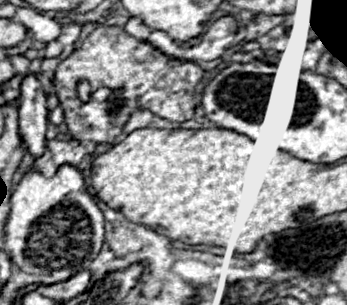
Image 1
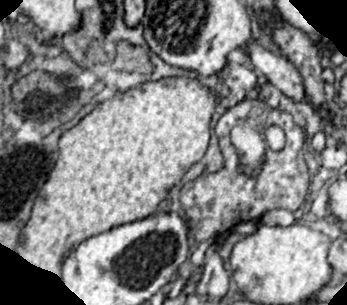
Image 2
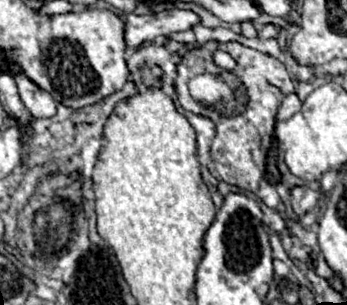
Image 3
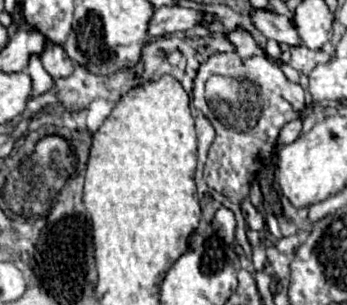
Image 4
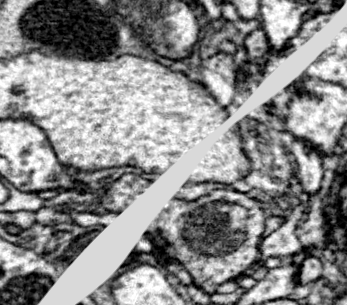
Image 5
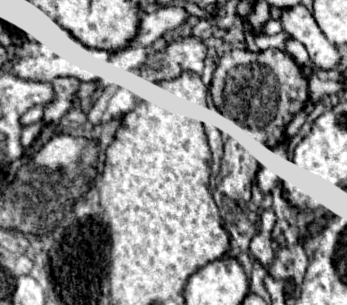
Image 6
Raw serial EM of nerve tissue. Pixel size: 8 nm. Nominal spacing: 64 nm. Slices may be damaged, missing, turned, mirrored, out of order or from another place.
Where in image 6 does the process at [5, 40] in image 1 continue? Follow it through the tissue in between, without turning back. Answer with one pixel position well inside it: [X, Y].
[337, 17]

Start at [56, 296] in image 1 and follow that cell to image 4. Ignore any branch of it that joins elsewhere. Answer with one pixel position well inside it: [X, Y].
[55, 58]

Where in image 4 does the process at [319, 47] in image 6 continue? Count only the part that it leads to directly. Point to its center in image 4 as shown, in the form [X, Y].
[278, 28]

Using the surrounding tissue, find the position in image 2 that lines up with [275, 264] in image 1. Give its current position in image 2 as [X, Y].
[25, 146]

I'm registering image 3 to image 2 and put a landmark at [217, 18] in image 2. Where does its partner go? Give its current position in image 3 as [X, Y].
[93, 36]

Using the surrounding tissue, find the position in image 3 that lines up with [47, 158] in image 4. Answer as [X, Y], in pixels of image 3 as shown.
[57, 199]

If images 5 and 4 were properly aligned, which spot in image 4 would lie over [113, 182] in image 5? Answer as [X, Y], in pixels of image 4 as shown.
[215, 193]

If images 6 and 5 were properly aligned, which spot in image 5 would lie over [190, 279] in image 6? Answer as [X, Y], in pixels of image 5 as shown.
[38, 132]

